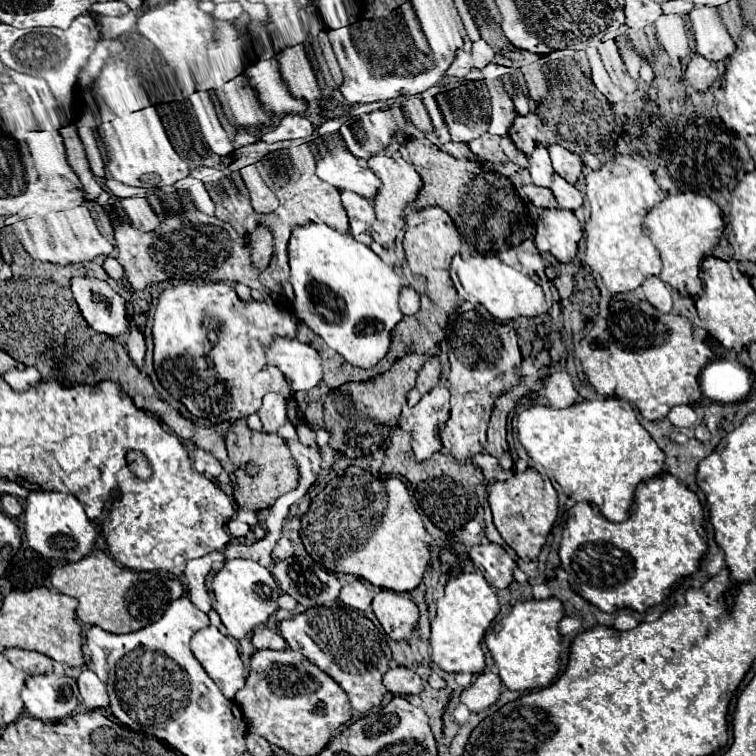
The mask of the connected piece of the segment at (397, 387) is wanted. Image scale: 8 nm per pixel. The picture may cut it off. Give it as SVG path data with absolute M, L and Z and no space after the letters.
M409 353L403 359L395 361L395 365L387 373L383 373L383 377L375 377L375 381L371 379L363 383L345 383L329 391L325 399L325 429L331 435L329 447L349 459L357 459L369 455L373 443L381 445L389 437L389 433L373 433L373 429L377 429L379 425L395 427L399 423L407 395L415 387L417 373L425 361L424 356Z

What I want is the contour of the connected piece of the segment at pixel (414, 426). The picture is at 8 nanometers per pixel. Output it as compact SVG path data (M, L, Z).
M433 387L410 410L407 425L412 430L411 447L415 459L425 461L443 449L439 431L441 425L449 419L449 391L445 387Z

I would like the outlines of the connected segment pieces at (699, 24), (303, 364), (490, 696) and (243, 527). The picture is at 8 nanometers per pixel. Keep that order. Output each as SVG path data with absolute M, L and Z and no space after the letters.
M695 7L689 13L689 19L695 33L697 53L707 61L727 59L735 51L735 43L715 7Z
M273 339L267 349L267 363L285 375L293 391L309 391L323 379L319 353L297 339Z
M491 671L481 673L475 683L461 693L461 703L465 703L471 711L485 711L497 703L497 699L501 697L501 687L503 683L499 675Z
M231 519L231 521L227 523L227 529L229 529L229 533L231 533L233 537L245 537L245 535L251 531L249 525L243 523L243 521L239 521L239 519Z

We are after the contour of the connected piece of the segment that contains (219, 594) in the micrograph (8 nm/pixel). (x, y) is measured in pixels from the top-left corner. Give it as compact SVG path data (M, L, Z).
M229 559L225 561L223 569L213 579L213 593L215 593L215 605L213 609L219 613L223 625L227 627L227 633L241 641L255 625L263 625L269 621L269 617L277 609L279 599L279 585L275 583L271 571L257 561L247 559Z

